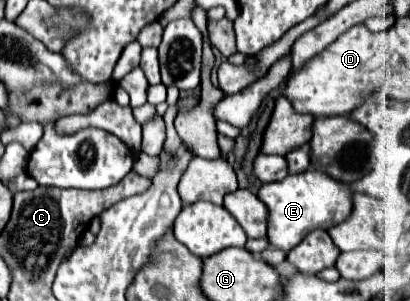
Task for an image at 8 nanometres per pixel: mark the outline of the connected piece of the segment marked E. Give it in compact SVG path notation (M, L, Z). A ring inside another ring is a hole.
M308 169L298 175L288 175L276 183L264 183L258 189L260 201L268 207L268 241L272 247L290 251L296 247L310 231L314 229L330 229L342 223L352 211L352 191L346 183L340 183L326 173L316 169Z

